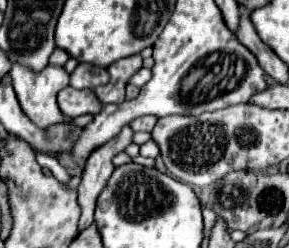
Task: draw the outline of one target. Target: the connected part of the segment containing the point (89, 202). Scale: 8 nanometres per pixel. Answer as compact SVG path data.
M124 126L116 138L112 138L108 144L94 150L92 156L88 158L86 170L82 174L82 182L78 186L78 206L82 210L80 230L88 228L94 222L96 198L102 192L102 188L106 186L106 180L110 178L110 174L114 172L112 156L122 152L130 142L132 142L132 130L130 130L130 126Z

